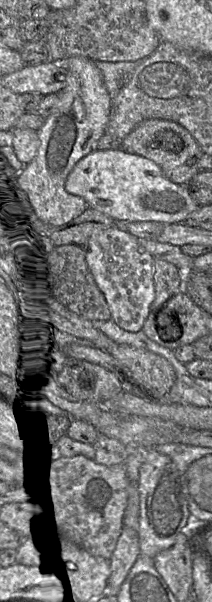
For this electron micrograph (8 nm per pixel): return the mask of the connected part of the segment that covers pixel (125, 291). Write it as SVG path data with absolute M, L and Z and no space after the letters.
M116 225L91 235L82 244L82 254L91 276L105 297L111 319L125 331L142 330L155 299L154 258L143 249L137 238Z

